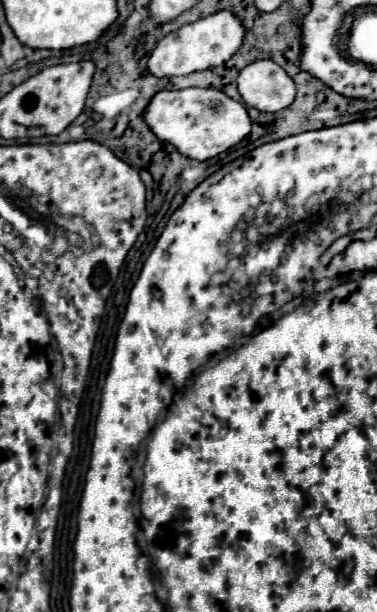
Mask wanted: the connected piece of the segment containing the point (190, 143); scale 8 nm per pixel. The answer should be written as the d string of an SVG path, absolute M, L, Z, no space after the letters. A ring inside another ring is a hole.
M182 88L182 90L162 90L154 94L154 98L148 102L144 110L144 120L157 138L164 143L173 144L174 148L193 160L204 162L208 158L214 158L230 148L234 148L238 142L242 142L250 134L250 116L244 108L244 104L232 100L220 90L214 88Z

